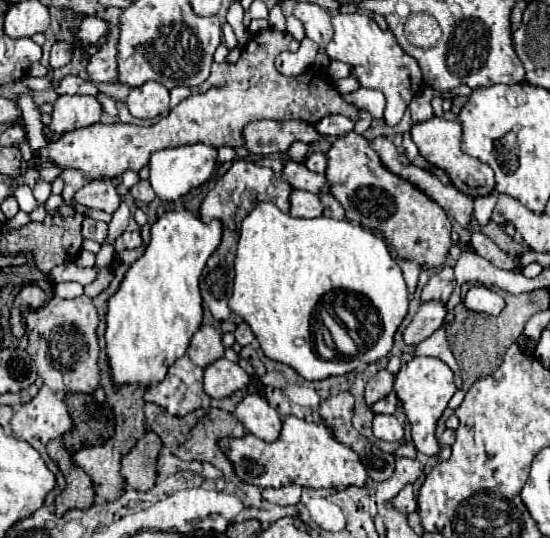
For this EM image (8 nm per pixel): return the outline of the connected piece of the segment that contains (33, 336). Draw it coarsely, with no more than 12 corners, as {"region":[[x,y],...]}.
{"region":[[52,298],[26,316],[26,352],[54,392],[92,394],[92,298]]}

